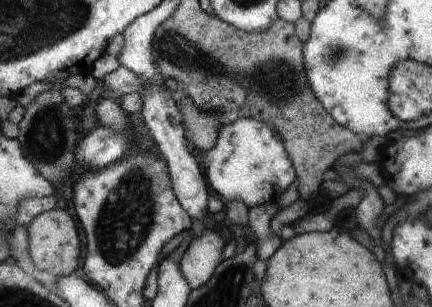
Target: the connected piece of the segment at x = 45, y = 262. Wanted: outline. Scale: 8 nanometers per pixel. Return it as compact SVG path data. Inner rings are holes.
M55 207L36 215L27 224L29 237L28 252L37 270L50 273L51 277L65 277L74 273L79 267L81 242L73 217L66 209Z

